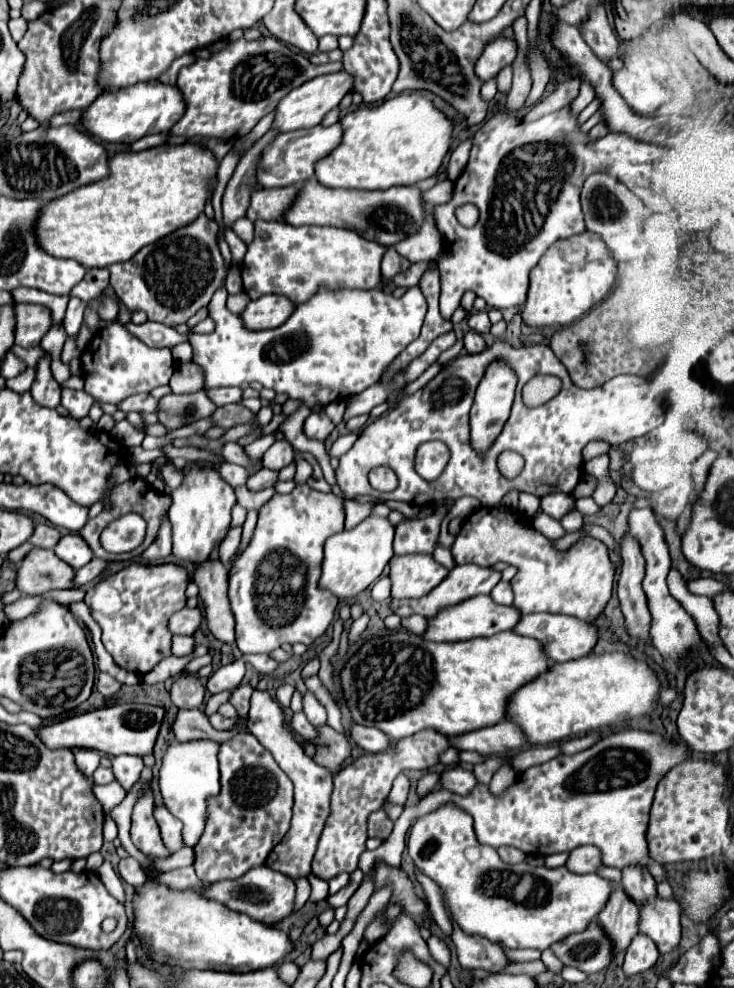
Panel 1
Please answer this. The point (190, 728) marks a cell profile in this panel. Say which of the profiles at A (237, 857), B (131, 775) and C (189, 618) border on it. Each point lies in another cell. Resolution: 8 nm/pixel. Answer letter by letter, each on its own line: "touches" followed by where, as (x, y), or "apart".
A: touches (232, 736)
B: apart
C: apart

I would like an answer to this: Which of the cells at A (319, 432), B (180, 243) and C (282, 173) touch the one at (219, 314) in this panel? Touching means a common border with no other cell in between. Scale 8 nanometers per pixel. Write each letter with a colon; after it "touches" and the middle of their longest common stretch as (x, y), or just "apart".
A: touches (305, 433)
B: touches (214, 292)
C: apart

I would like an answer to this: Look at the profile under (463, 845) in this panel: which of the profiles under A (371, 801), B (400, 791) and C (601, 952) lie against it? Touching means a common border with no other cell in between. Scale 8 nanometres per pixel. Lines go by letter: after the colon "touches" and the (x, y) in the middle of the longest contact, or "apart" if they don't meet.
A: apart
B: apart
C: touches (572, 933)

